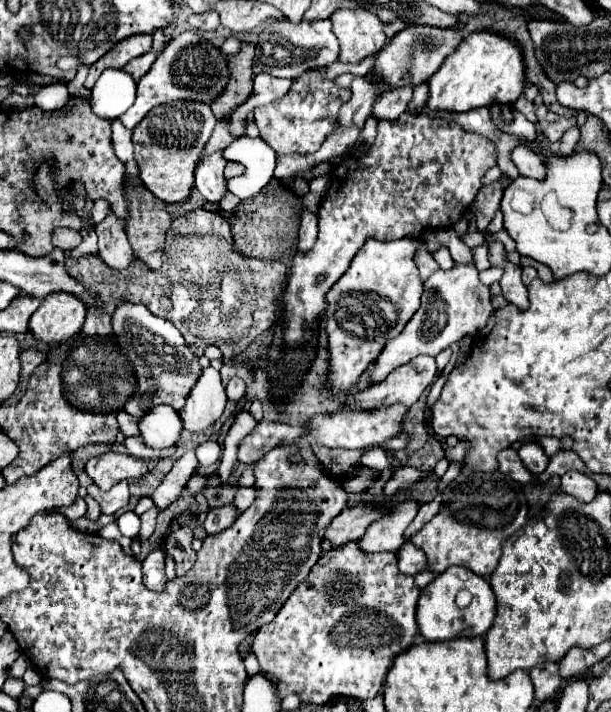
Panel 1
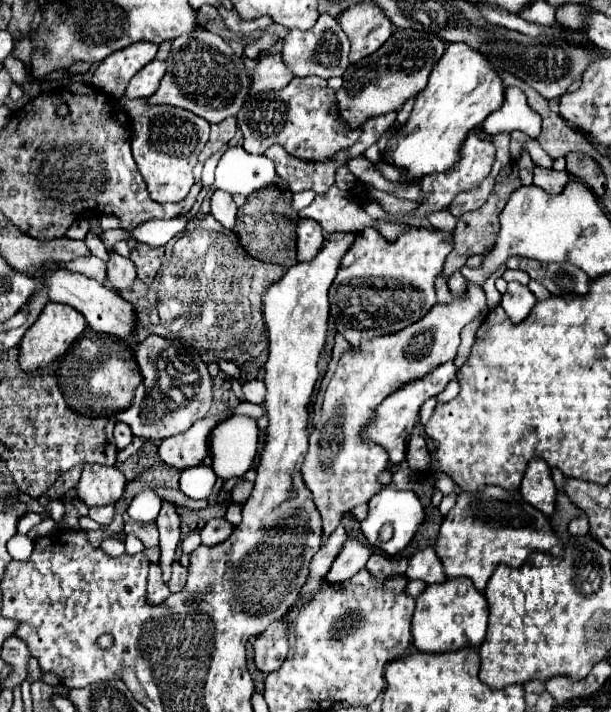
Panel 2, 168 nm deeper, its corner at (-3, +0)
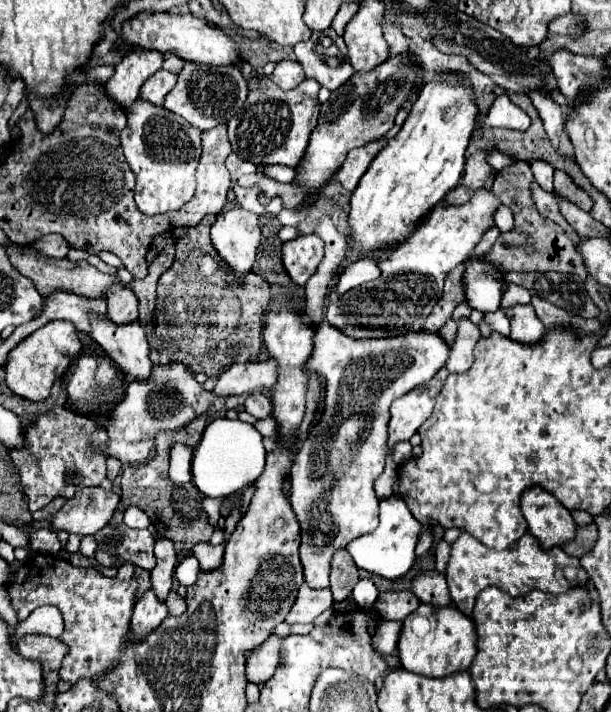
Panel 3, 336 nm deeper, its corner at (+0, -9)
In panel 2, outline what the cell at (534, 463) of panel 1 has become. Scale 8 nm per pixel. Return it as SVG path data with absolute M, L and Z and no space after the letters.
M535 459L535 461L529 463L519 491L521 491L521 497L529 505L537 507L545 515L551 517L555 513L557 489L553 485L551 471L549 471L549 467L547 467L547 463L543 459Z

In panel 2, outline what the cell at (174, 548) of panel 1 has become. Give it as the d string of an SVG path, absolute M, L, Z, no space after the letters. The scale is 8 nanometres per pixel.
M177 561L173 563L173 575L171 575L171 581L169 581L169 591L171 593L177 593L185 587L187 583L187 569L183 569Z

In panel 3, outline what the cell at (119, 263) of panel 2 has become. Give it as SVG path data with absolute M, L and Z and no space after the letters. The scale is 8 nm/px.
M122 282L110 286L106 300L108 300L108 316L116 324L124 324L138 318L138 298Z

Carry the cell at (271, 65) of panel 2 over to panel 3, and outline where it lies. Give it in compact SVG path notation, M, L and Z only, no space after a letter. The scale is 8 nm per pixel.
M282 60L276 64L274 72L268 76L278 88L282 90L292 90L296 88L302 80L304 80L304 72L302 72L302 66L298 62L292 62L292 60Z

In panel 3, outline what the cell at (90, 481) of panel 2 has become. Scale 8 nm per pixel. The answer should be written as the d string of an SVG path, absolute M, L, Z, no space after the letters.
M100 486L80 488L74 498L70 498L62 506L62 510L56 512L56 516L52 518L52 528L68 530L70 534L80 536L94 534L110 522L118 502L120 496L112 490L104 490Z

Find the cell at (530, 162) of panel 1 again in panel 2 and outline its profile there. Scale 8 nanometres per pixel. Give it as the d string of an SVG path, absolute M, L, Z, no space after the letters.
M533 169L533 179L537 187L543 187L549 193L561 193L565 189L565 183L571 179L567 171L555 171L555 169Z

